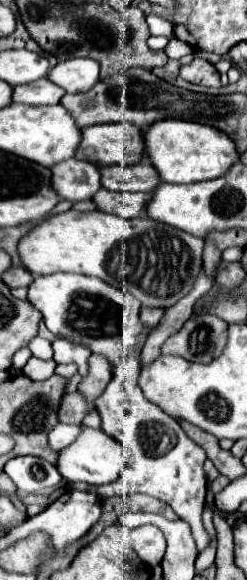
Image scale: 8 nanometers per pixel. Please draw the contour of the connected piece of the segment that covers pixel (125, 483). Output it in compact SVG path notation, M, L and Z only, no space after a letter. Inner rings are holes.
M67 272L37 276L29 286L27 300L43 314L43 320L53 334L59 334L75 344L85 344L91 352L103 354L113 362L113 380L95 400L95 408L101 416L101 428L129 450L131 460L117 482L97 486L95 494L101 498L125 494L149 494L159 498L191 526L197 548L205 548L209 542L209 536L201 524L207 492L207 480L203 474L205 452L169 414L161 412L157 404L149 402L137 384L139 352L135 352L135 346L137 336L145 330L139 322L141 302L129 292L113 288L99 278Z

